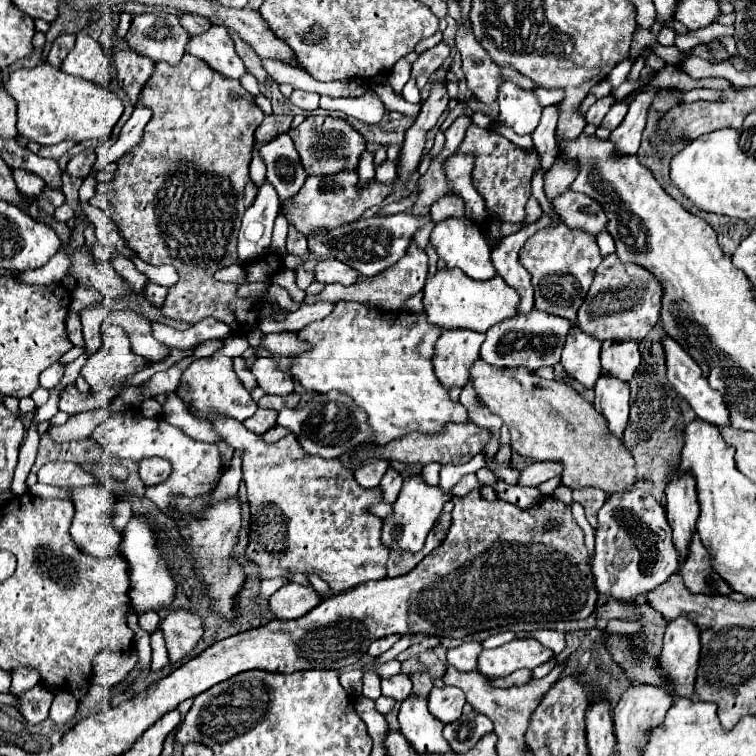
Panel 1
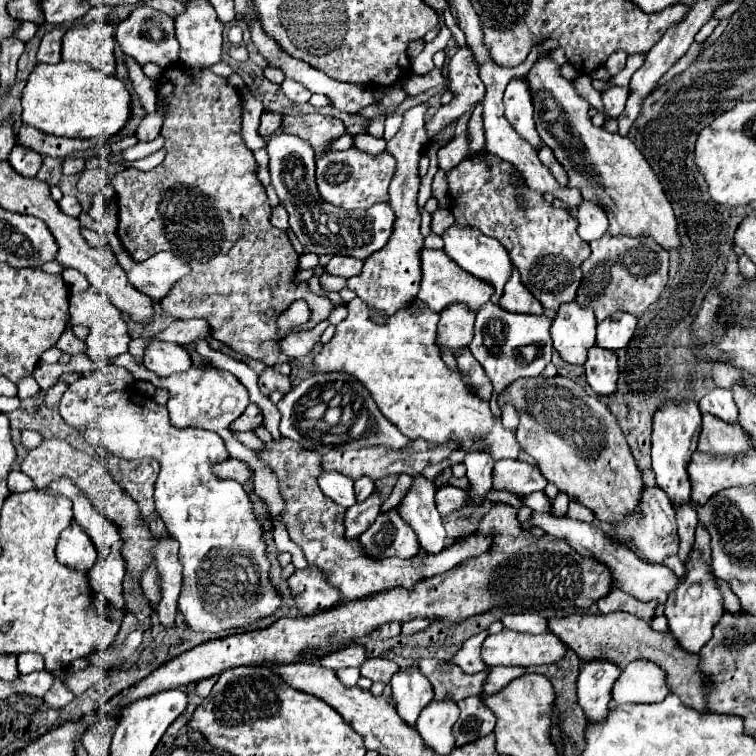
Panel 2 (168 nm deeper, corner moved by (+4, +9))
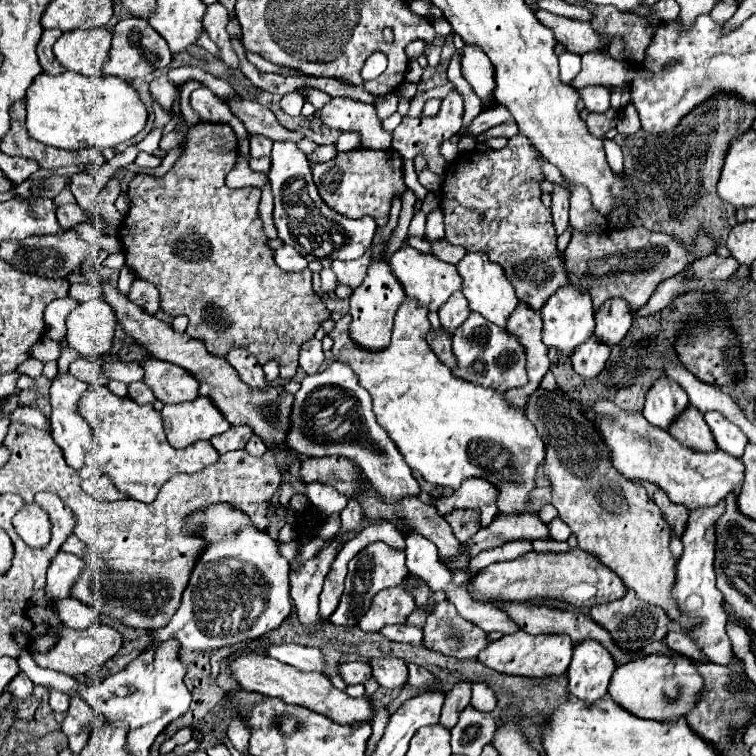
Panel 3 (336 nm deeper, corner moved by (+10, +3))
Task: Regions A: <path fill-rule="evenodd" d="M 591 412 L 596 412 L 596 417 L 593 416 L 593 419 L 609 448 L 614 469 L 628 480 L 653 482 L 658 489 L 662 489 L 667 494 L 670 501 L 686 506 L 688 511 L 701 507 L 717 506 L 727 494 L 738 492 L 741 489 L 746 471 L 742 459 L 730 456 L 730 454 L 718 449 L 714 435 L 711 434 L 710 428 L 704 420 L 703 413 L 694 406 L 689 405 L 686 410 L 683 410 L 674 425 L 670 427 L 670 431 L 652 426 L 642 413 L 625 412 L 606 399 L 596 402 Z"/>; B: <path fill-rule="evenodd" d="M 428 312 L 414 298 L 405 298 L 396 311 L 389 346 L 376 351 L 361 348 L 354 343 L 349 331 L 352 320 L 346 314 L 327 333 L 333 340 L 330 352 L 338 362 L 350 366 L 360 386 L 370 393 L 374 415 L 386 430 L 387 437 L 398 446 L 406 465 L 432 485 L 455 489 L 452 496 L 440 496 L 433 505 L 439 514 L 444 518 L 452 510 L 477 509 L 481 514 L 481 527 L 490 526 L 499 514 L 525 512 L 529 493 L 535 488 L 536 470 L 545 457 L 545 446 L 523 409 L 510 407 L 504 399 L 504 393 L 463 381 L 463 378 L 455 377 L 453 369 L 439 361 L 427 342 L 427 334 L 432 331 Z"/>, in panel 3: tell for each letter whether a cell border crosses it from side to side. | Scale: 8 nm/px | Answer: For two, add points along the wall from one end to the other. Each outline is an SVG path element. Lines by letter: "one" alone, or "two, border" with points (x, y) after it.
A: two, border (669, 431), (672, 436), (690, 449), (704, 452), (718, 449)
B: two, border (456, 489), (467, 477), (486, 479), (498, 492), (496, 504), (500, 513)

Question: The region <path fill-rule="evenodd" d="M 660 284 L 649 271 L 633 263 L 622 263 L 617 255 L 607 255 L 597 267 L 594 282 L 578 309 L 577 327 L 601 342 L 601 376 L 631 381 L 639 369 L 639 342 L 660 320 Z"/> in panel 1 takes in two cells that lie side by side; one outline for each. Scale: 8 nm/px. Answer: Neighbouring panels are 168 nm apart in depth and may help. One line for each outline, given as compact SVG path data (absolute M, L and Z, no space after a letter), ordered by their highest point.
M607 255L597 267L594 282L578 309L577 327L598 341L643 341L660 320L660 284L649 271L633 263L622 263L617 255Z
M634 340L601 342L601 376L631 381L639 369L641 353Z

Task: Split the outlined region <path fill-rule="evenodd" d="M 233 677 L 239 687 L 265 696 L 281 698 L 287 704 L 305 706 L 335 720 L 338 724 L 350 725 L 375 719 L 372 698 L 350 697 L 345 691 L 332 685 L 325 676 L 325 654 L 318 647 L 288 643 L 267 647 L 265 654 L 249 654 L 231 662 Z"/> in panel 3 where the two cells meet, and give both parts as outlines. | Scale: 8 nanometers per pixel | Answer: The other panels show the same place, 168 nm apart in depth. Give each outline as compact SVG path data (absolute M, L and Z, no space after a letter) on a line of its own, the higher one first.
M288 643L267 647L267 656L302 672L325 673L325 654L318 647Z
M267 653L249 654L237 658L231 662L231 668L239 687L265 696L281 698L287 704L305 706L305 708L335 720L338 724L371 723L375 719L376 712L372 698L350 697L345 691L334 687L330 677L325 674L302 672L295 669L294 666L283 664L267 656Z

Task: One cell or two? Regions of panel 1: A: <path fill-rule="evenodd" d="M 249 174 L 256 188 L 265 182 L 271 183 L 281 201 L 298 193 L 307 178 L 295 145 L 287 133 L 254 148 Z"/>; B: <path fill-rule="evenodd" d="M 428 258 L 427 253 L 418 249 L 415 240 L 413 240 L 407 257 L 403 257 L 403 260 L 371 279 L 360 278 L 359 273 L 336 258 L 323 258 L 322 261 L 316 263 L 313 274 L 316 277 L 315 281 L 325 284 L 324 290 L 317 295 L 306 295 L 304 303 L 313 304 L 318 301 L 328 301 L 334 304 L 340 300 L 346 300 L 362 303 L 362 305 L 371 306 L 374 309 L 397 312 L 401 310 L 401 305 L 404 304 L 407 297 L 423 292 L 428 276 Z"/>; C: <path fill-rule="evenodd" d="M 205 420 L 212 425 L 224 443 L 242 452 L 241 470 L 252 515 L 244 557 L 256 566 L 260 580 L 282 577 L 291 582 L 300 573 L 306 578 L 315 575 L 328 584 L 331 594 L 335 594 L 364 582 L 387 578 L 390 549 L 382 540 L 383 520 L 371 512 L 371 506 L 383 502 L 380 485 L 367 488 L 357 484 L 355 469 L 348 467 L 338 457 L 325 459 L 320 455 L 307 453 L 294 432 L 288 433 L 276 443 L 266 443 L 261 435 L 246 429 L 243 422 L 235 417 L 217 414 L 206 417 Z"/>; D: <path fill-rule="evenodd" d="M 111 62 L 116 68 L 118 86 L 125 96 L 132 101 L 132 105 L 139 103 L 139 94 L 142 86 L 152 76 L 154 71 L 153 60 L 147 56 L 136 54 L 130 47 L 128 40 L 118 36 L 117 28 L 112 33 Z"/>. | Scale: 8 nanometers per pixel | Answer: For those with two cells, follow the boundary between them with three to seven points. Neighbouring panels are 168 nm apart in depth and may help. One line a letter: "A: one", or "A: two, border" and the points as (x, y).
A: two, border (257, 147), (258, 155), (266, 169), (267, 181)
B: two, border (360, 279), (349, 285), (342, 285), (338, 282), (325, 284)
C: one
D: one

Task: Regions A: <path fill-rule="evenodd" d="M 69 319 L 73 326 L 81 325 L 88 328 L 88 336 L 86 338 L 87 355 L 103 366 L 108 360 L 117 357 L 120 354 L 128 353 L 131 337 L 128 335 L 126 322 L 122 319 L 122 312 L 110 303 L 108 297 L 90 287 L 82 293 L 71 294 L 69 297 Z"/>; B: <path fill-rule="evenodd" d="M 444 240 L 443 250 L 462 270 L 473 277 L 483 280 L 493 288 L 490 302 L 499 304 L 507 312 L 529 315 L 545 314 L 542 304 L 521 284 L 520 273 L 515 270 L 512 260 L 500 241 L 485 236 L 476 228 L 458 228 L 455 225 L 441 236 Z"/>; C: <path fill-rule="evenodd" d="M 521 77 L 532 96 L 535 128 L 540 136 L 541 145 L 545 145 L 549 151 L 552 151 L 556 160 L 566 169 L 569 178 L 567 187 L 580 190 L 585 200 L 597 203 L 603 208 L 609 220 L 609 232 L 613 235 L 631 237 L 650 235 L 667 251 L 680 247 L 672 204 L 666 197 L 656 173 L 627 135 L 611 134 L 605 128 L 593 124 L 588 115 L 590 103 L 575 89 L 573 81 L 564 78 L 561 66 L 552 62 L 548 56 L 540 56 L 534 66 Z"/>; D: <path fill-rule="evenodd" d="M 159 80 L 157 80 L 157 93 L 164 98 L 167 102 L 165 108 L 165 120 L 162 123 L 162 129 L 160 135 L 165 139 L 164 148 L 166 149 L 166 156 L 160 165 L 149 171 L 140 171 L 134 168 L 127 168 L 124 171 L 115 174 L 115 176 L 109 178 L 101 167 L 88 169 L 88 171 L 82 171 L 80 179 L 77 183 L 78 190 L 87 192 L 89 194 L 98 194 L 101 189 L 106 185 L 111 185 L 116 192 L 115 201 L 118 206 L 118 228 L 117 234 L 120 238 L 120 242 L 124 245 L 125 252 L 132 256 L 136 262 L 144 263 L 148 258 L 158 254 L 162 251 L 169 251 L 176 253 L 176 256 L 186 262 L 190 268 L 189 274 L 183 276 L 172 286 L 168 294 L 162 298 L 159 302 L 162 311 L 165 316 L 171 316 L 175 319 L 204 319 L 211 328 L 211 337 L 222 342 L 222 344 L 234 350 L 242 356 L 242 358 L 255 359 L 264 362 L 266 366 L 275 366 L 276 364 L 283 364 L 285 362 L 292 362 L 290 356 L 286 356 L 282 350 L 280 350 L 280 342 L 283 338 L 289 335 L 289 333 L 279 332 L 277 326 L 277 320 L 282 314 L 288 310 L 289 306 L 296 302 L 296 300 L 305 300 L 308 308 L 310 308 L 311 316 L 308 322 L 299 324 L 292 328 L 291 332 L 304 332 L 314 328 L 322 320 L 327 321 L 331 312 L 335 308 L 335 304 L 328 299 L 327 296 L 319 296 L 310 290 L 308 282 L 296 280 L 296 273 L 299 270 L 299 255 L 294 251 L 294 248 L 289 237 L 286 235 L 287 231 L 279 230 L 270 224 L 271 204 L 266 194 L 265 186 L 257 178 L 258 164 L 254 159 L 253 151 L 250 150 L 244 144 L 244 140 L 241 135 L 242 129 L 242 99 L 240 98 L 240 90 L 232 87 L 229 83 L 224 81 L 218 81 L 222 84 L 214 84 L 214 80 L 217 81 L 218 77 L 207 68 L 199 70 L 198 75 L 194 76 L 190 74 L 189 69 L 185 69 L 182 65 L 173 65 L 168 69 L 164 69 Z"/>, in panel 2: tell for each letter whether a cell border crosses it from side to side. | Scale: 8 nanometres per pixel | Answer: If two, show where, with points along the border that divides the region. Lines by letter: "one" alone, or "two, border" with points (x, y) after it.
A: one
B: two, border (514, 268), (503, 285), (503, 292), (499, 303)
C: one
D: one

